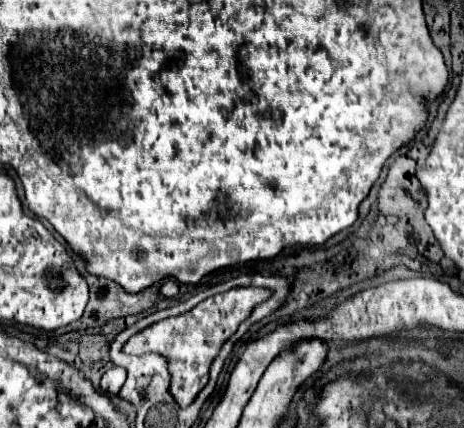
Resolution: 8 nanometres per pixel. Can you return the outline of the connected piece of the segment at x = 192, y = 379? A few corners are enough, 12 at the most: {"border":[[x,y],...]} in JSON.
{"border":[[233,287],[135,333],[127,355],[159,353],[187,407],[223,343],[271,289]]}

